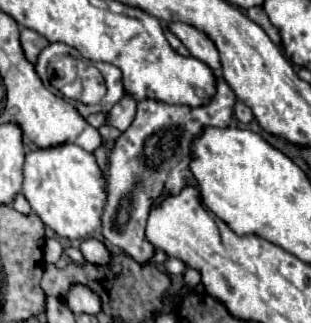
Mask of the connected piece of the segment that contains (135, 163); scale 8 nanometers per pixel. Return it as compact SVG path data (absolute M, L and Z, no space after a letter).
M217 77L215 95L201 107L169 105L157 99L139 101L135 121L119 135L111 153L107 203L101 217L101 233L107 243L119 247L137 263L149 261L153 245L145 239L145 221L151 205L165 193L179 193L185 185L193 185L193 175L189 173L189 141L201 133L201 125L229 125L235 99L227 81Z

